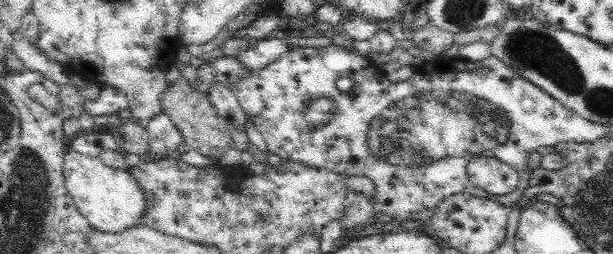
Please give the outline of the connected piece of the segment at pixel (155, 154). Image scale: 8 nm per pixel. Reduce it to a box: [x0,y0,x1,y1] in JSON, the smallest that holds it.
[145,114,183,159]

